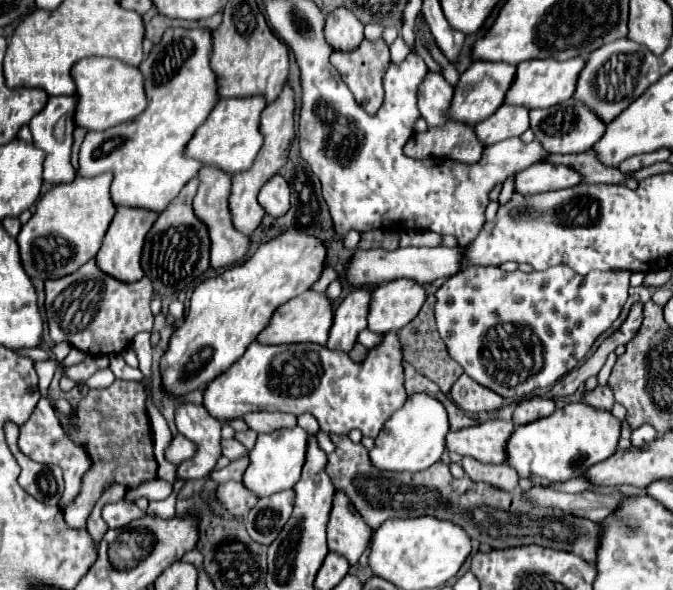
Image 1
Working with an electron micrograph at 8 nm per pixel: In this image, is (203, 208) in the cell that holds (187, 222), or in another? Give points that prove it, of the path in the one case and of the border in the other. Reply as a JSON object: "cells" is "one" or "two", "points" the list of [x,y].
{"cells":"two","points":[[197,177],[199,186],[192,206],[194,214],[205,223],[208,229],[211,242],[209,253],[210,270]]}

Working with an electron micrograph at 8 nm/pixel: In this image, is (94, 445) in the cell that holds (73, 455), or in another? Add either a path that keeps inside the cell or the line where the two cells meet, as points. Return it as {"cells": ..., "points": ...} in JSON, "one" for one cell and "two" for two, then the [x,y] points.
{"cells":"two","points":[[78,495],[82,489],[84,474],[91,468],[91,458],[84,450],[84,447],[75,443],[72,439],[68,439],[66,433]]}

